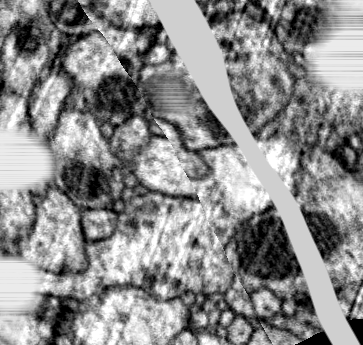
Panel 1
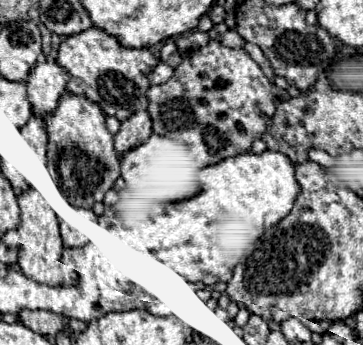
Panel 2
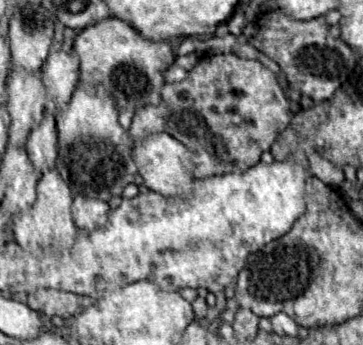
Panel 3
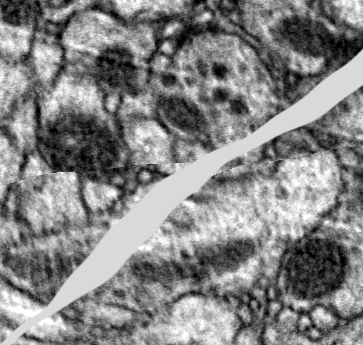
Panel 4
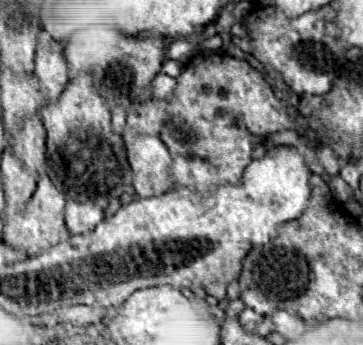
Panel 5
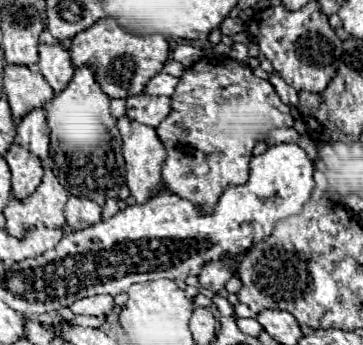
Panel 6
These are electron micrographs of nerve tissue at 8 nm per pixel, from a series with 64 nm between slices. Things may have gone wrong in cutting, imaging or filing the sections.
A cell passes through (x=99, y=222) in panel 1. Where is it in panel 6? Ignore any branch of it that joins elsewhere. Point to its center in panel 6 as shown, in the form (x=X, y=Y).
(x=78, y=212)

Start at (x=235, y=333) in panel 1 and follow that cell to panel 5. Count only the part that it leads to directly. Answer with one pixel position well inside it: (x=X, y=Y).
(x=249, y=319)

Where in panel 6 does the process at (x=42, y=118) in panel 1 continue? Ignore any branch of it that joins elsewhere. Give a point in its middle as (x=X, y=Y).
(x=55, y=64)

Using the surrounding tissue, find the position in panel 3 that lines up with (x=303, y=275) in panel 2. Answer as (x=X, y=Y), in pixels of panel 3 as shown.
(x=306, y=283)

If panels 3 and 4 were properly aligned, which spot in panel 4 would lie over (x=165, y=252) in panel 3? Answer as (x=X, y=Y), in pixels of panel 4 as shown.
(x=206, y=263)

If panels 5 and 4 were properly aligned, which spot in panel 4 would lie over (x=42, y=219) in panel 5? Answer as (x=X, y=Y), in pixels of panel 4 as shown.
(x=56, y=190)

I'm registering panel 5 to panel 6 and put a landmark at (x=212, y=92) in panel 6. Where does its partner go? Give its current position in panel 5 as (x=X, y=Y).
(x=209, y=92)

